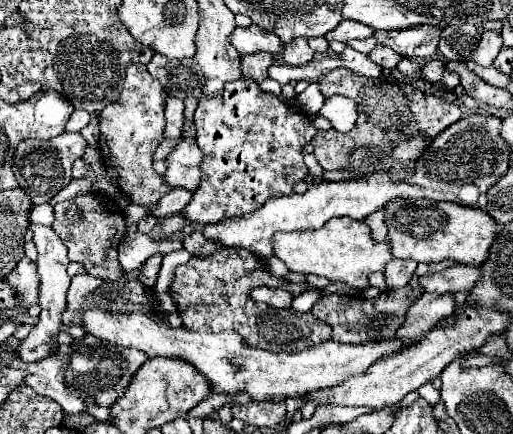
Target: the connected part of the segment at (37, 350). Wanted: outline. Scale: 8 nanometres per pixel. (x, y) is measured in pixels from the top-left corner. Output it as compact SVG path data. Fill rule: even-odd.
M31 223L31 231L33 231L33 243L37 245L37 251L39 251L37 269L39 269L39 277L41 277L41 287L39 287L41 313L39 313L37 327L33 327L33 331L23 339L21 347L17 349L19 357L27 363L45 359L47 355L53 355L57 351L57 335L61 333L61 325L63 325L61 317L67 307L67 289L71 283L71 279L67 275L69 257L67 257L67 247L63 247L63 241L55 235L55 231L51 227L45 227L45 225Z

